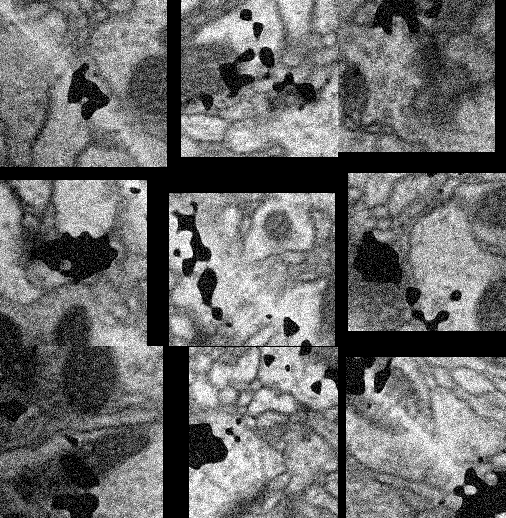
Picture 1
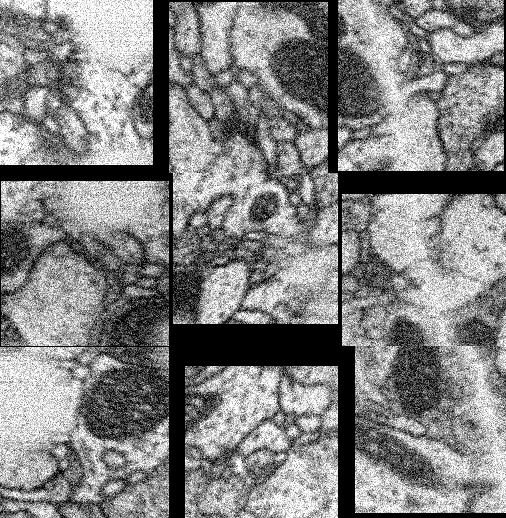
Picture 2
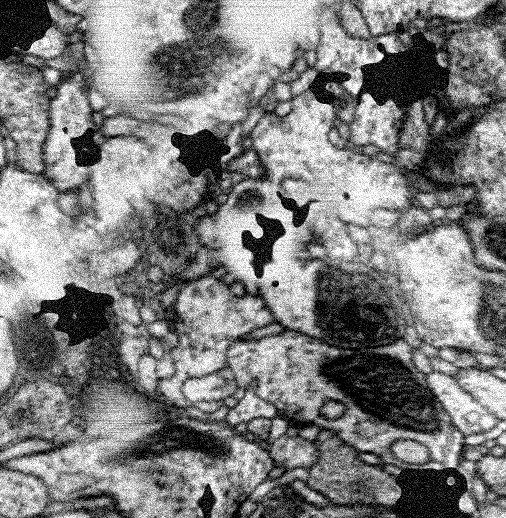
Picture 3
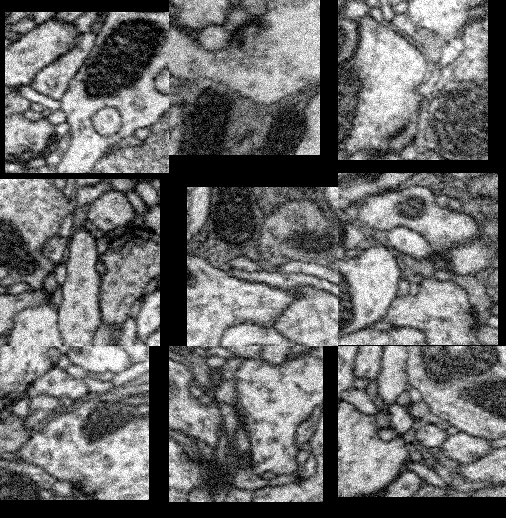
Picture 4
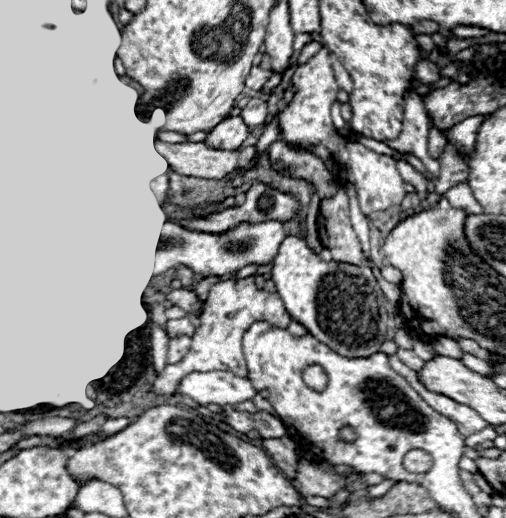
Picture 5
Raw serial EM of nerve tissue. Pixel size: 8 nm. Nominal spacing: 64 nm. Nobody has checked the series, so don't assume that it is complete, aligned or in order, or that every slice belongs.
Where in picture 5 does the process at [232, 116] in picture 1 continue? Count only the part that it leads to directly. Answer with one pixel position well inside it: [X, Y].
[255, 112]

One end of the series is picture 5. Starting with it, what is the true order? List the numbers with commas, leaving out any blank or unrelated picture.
5, 4, 3, 2, 1

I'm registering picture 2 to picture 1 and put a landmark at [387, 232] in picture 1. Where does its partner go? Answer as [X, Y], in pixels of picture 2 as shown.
[140, 288]

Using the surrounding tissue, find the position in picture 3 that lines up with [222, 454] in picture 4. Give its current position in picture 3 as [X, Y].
[431, 137]

